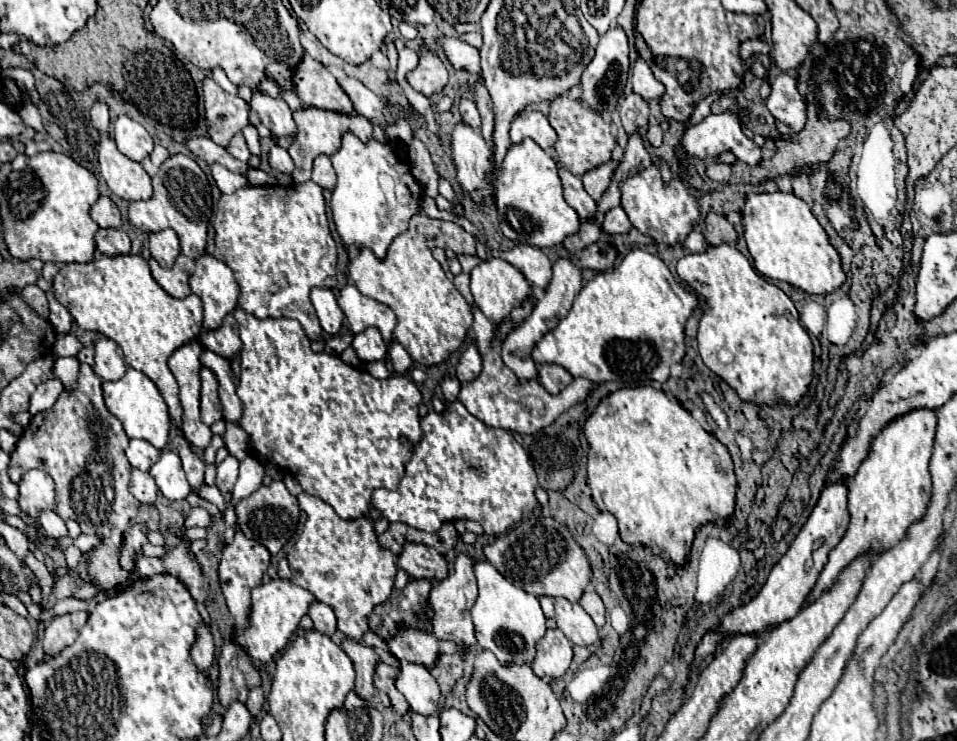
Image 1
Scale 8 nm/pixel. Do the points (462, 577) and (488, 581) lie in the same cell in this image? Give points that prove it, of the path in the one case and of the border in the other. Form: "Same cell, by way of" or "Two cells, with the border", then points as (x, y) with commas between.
Two cells, with the border (476, 562), (473, 570), (478, 584), (478, 598), (470, 613), (474, 622), (477, 648)

